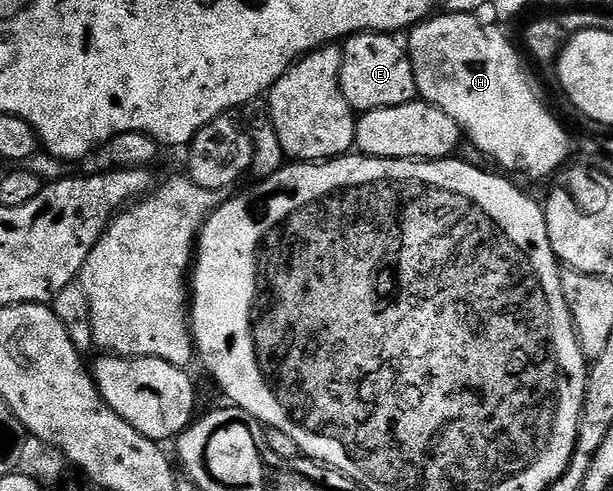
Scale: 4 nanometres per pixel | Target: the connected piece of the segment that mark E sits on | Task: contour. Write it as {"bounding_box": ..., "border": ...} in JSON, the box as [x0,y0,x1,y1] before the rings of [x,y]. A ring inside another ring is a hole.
{"bounding_box":[340,32,417,114],"border":[[[357,32],[342,44],[340,89],[357,114],[411,104],[417,99],[414,66],[407,47],[395,35],[386,32]]]}

